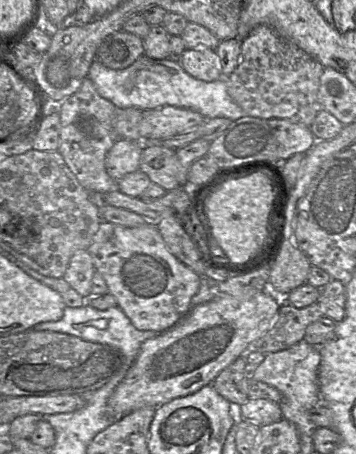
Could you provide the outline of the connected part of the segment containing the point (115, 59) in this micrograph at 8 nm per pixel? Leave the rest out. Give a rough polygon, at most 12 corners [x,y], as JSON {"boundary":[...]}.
{"boundary":[[120,30],[99,44],[95,60],[124,69],[144,55],[143,39]]}

